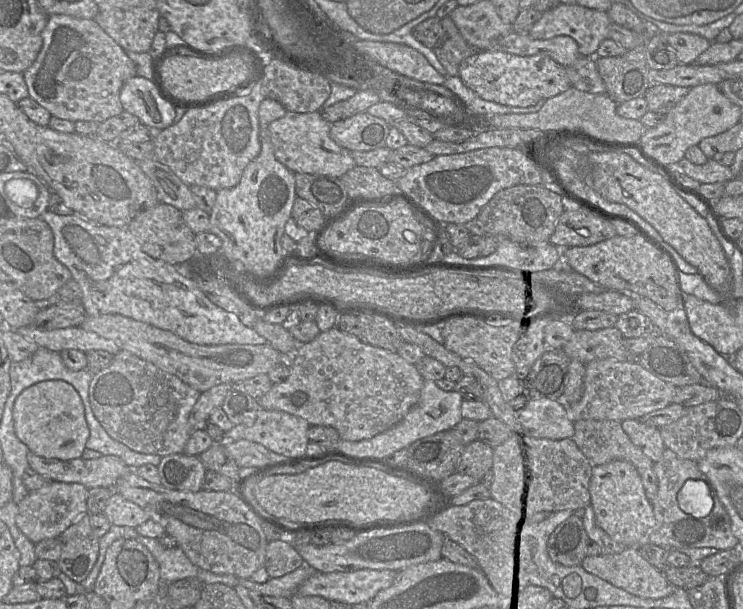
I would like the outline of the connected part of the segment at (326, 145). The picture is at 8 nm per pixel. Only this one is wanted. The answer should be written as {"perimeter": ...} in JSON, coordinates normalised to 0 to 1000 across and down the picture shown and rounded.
{"perimeter":[[[386,182],[382,192],[362,205],[362,222],[371,261],[394,284],[458,292],[476,276],[479,268],[470,246],[458,241],[443,225],[444,207],[429,182],[415,186]]]}

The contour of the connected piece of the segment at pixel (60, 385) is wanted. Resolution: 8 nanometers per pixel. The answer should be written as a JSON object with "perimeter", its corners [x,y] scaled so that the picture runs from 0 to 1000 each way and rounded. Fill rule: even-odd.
{"perimeter":[[[65,624],[32,639],[17,667],[22,716],[44,745],[83,757],[109,752],[120,719],[113,665],[106,645],[85,624]]]}

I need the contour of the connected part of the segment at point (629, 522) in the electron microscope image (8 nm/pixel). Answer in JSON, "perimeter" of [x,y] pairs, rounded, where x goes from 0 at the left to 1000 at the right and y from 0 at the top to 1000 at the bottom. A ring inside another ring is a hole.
{"perimeter":[[[841,755],[799,765],[793,796],[795,831],[806,865],[843,898],[872,892],[869,880],[882,862],[878,826],[872,821],[856,768]]]}

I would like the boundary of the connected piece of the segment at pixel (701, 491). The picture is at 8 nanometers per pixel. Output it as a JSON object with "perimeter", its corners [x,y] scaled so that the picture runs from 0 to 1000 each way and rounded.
{"perimeter":[[[925,788],[911,813],[917,837],[935,851],[946,851],[960,836],[957,798],[945,788]]]}

